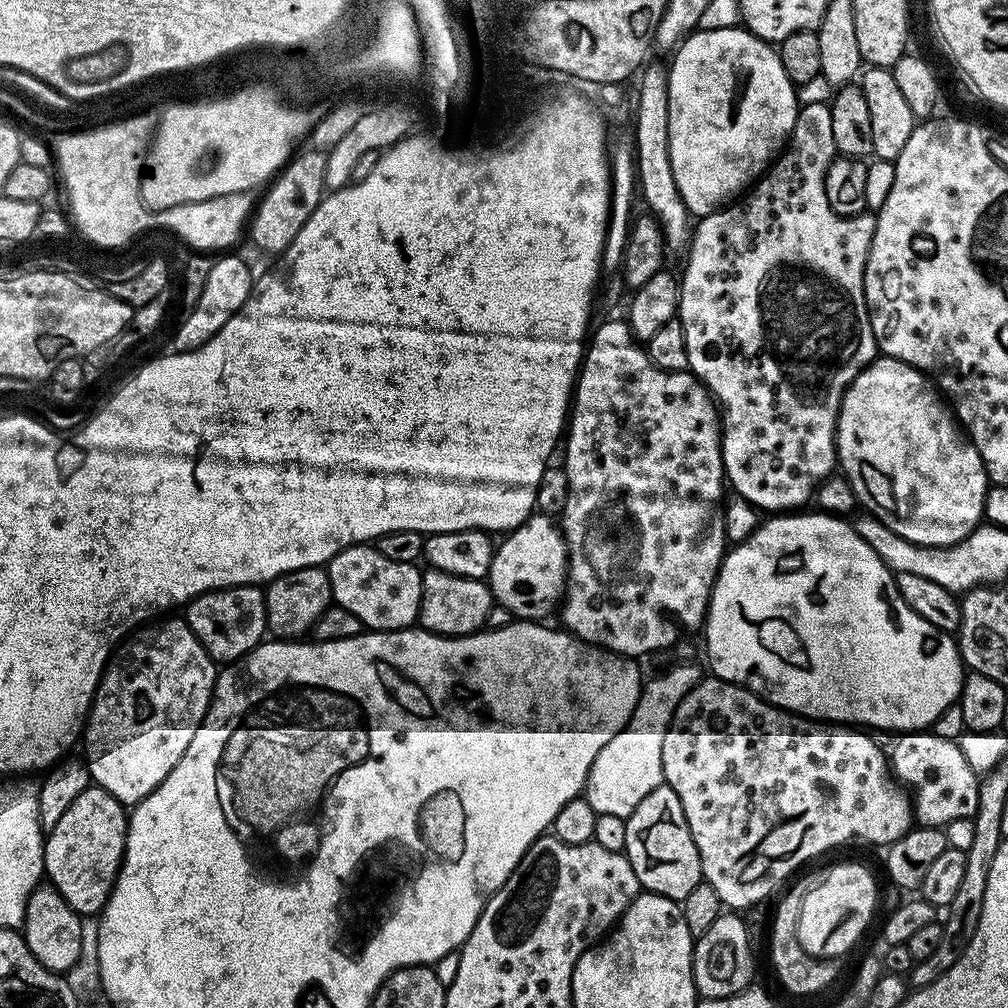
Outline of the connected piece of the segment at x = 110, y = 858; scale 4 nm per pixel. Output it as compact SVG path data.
M90 786L70 802L66 814L58 818L54 827L47 829L44 842L44 871L52 887L62 894L62 898L82 918L95 917L106 906L106 902L112 893L112 887L116 881L116 875L120 872L120 863L124 861L124 847L126 846L126 834L128 833L129 813L125 805L114 798L106 790Z

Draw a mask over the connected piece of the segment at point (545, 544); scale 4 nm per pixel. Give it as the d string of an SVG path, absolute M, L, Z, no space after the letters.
M533 514L523 524L513 528L495 545L486 577L495 603L506 606L513 617L544 622L557 611L568 579L568 546L557 521L548 516Z

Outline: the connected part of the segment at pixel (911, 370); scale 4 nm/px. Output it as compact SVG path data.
M881 355L865 366L854 378L854 382L850 382L850 386L844 391L844 397L840 403L840 413L836 419L836 458L839 471L844 479L850 482L859 507L867 515L878 518L886 527L894 530L894 534L906 538L906 542L914 542L918 546L926 546L927 548L945 548L965 540L975 528L980 527L985 519L984 503L988 497L990 481L988 472L984 469L982 458L976 447L972 445L971 440L968 439L955 415L950 411L949 405L942 399L941 393L934 387L933 381L912 364Z

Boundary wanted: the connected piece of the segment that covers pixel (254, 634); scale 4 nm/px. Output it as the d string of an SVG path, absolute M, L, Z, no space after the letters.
M243 584L233 588L219 588L203 592L189 600L186 605L188 629L208 651L213 661L235 662L265 639L268 619L266 618L265 589L255 584Z

